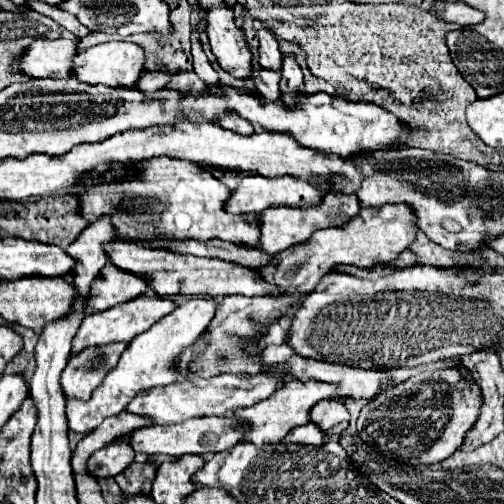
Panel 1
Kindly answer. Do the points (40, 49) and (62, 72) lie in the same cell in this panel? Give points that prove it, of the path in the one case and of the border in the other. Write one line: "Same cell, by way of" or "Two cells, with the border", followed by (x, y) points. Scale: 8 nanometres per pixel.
Same cell, by way of (52, 63)

